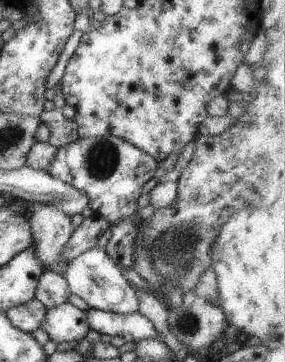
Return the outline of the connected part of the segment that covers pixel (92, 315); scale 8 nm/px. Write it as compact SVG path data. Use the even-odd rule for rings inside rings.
M89 308L86 313L88 328L110 337L122 337L125 342L156 337L152 323L138 312L118 314Z

